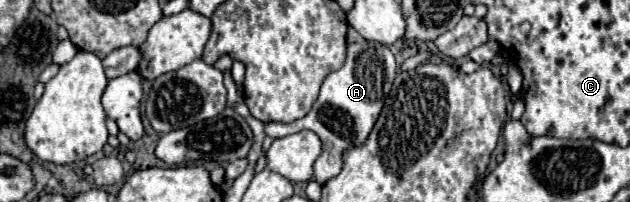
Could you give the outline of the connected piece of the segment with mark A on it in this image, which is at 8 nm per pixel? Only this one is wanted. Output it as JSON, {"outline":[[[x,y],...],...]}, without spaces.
{"outline":[[[360,39],[358,43],[348,45],[346,63],[338,71],[334,71],[326,77],[326,81],[322,83],[322,89],[320,89],[320,97],[316,99],[310,113],[294,123],[266,123],[264,125],[266,135],[276,139],[276,137],[284,137],[284,133],[294,133],[294,131],[302,131],[302,129],[314,131],[324,145],[320,157],[316,159],[316,165],[314,165],[314,179],[320,185],[324,185],[328,179],[332,179],[340,173],[342,153],[356,145],[362,145],[366,141],[368,133],[372,131],[372,127],[382,111],[384,99],[390,93],[394,75],[396,75],[396,59],[394,59],[392,51],[380,43]]]}

